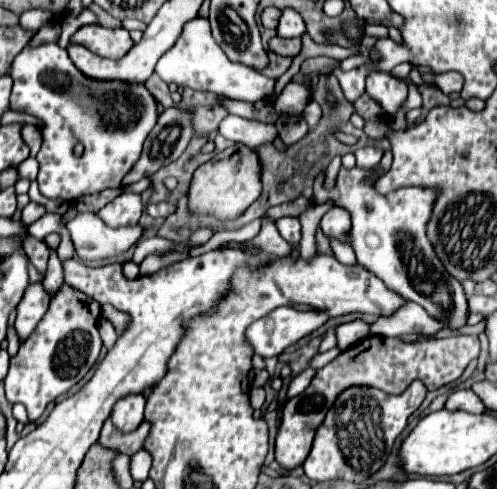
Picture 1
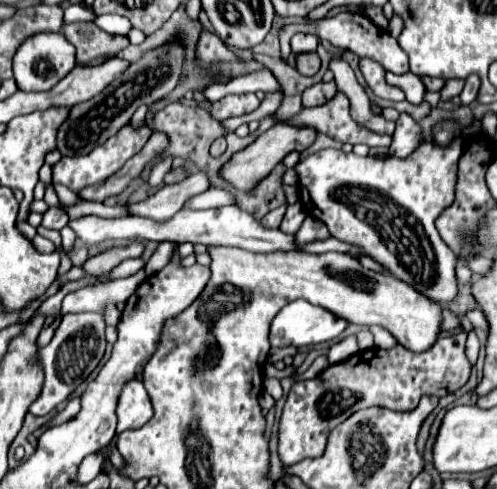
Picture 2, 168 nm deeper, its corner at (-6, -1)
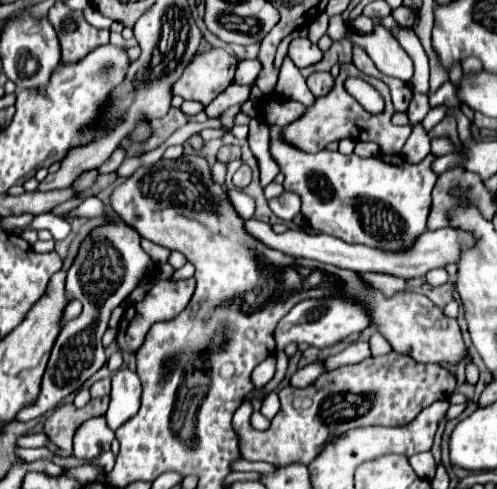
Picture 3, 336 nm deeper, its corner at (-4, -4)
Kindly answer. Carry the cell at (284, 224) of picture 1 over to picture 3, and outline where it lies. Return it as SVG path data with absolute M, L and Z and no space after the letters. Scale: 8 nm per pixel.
M283 192L279 198L269 200L269 208L277 218L291 222L293 216L301 210L301 200L293 192Z

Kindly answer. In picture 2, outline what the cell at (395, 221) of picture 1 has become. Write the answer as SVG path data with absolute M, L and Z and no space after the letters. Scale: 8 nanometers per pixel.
M463 139L453 141L451 147L435 147L423 143L415 155L407 159L397 157L357 157L355 153L343 153L337 149L325 149L309 155L305 161L295 165L299 173L301 187L301 203L311 217L323 221L331 235L339 241L347 241L349 245L363 245L367 255L383 265L391 275L399 277L399 281L407 281L413 289L419 289L431 301L439 301L441 305L449 303L459 293L459 283L455 275L457 257L443 243L435 229L435 219L447 205L455 201L455 181L457 181L457 161L463 153Z

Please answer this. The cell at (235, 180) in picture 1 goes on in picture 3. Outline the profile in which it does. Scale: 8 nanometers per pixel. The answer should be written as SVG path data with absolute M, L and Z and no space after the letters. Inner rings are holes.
M347 62L347 64L341 64L340 66L335 88L333 88L327 96L319 98L311 108L307 108L305 116L301 116L297 122L289 124L283 134L285 134L285 140L287 140L289 144L297 146L297 148L303 150L303 152L311 152L311 154L323 150L329 142L335 142L335 140L339 142L339 140L343 140L343 138L353 138L353 140L363 140L363 142L375 142L375 144L379 144L381 152L401 154L401 148L403 148L405 140L407 140L409 134L411 134L411 126L393 126L393 124L391 124L391 116L393 116L393 114L395 114L395 108L393 108L393 104L391 104L391 96L389 96L387 84L381 82L379 78L367 78L361 70L355 68L353 62ZM349 76L361 76L361 78L365 78L369 84L373 84L375 88L379 88L379 92L385 92L385 94L383 94L383 96L385 96L385 112L383 112L383 114L377 114L377 116L367 114L367 112L363 110L363 106L345 90L343 82L345 82Z

